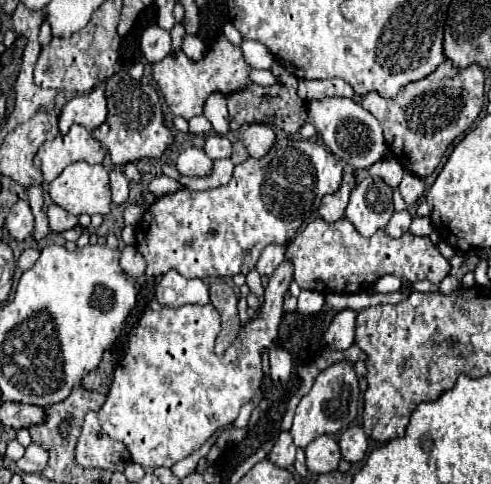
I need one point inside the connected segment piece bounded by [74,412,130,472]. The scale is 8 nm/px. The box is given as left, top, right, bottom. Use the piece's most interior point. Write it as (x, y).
(94, 449)

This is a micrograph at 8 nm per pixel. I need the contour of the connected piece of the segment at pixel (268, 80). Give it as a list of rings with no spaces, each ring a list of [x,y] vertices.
[[[252,70],[250,72],[250,78],[252,78],[254,84],[260,84],[260,86],[270,86],[270,84],[276,84],[278,82],[274,78],[274,74],[268,72],[268,70]]]

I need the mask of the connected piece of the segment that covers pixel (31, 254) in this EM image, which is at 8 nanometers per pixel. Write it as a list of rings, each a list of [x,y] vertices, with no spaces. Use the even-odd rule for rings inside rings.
[[[28,248],[28,250],[24,250],[24,252],[22,252],[22,256],[18,258],[18,268],[28,270],[28,268],[32,268],[32,266],[34,266],[34,262],[36,262],[36,260],[38,260],[38,250]]]

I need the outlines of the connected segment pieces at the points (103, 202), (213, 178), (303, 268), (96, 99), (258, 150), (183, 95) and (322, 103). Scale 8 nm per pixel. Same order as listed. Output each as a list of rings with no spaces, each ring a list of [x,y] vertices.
[[[74,162],[70,166],[66,166],[62,170],[62,174],[50,184],[50,196],[52,200],[68,210],[70,214],[74,216],[80,216],[80,214],[108,214],[110,212],[110,204],[112,204],[112,198],[110,198],[110,180],[108,180],[108,170],[102,166],[102,164],[88,164],[88,162]]]
[[[226,158],[226,160],[214,160],[212,174],[210,176],[202,176],[202,178],[182,176],[180,178],[180,184],[184,188],[190,188],[190,190],[210,190],[210,188],[218,188],[218,186],[224,186],[224,184],[230,182],[232,170],[234,170],[234,164],[232,164],[230,158]]]
[[[322,218],[310,222],[288,244],[286,260],[294,264],[294,280],[300,290],[316,290],[320,294],[368,292],[374,282],[386,274],[404,278],[412,284],[426,278],[440,284],[450,272],[450,262],[438,252],[438,246],[432,244],[428,236],[414,236],[406,232],[400,238],[388,238],[384,230],[378,230],[374,236],[364,238],[346,218],[332,224]]]
[[[96,84],[88,94],[74,96],[62,106],[58,126],[62,134],[66,134],[72,124],[82,124],[88,132],[92,132],[106,120],[106,116],[108,110],[106,110],[104,88],[102,84]]]
[[[250,124],[242,134],[242,142],[252,158],[262,158],[272,148],[274,140],[274,130],[266,124]]]
[[[218,36],[218,42],[214,42],[208,50],[208,54],[200,60],[194,62],[190,60],[184,52],[178,52],[176,58],[168,56],[162,62],[154,64],[154,80],[158,82],[168,106],[172,108],[172,112],[176,116],[182,116],[186,120],[190,120],[192,116],[202,114],[204,102],[212,92],[224,92],[230,94],[234,90],[242,90],[246,86],[250,86],[250,78],[248,72],[252,68],[246,64],[242,50],[234,44],[230,44],[224,36]]]
[[[322,98],[322,100],[310,100],[306,102],[306,112],[314,128],[318,130],[324,144],[338,156],[340,160],[352,164],[354,168],[368,168],[374,162],[382,160],[386,154],[386,142],[382,136],[382,126],[378,120],[364,110],[358,102],[352,98]]]

